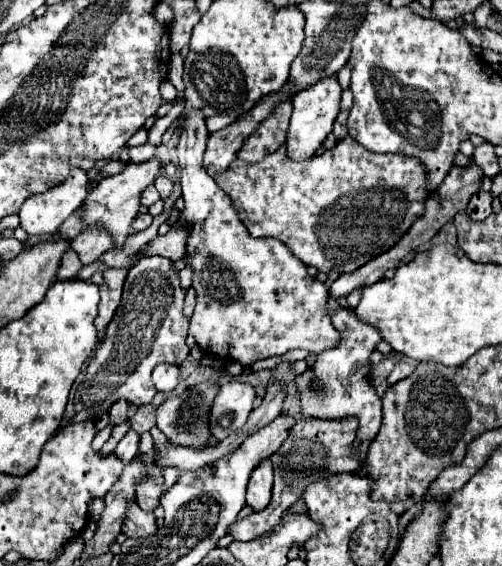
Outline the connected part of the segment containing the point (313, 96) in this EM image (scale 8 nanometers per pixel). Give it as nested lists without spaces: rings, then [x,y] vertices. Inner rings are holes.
[[[329,77],[327,81],[313,85],[313,89],[305,89],[293,97],[293,115],[289,121],[287,141],[285,141],[289,159],[303,161],[315,155],[315,151],[323,145],[325,137],[333,129],[333,121],[339,113],[339,99],[341,99],[341,89],[337,83],[337,77]]]

